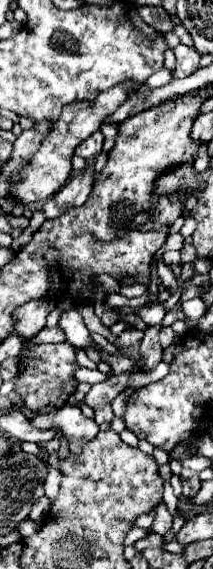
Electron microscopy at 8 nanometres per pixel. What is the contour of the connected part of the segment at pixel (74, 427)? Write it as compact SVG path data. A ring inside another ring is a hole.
M63 405L49 413L39 413L31 419L31 425L37 429L59 427L59 433L67 439L69 449L77 455L83 451L83 445L99 433L95 419L87 419L77 405Z

